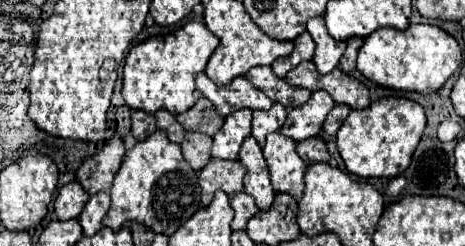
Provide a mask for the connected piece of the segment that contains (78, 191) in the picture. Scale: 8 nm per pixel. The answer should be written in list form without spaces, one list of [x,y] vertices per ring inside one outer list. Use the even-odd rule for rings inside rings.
[[[69,182],[67,186],[63,186],[55,198],[55,212],[59,220],[79,218],[87,200],[89,200],[89,194],[81,188],[79,182]]]

